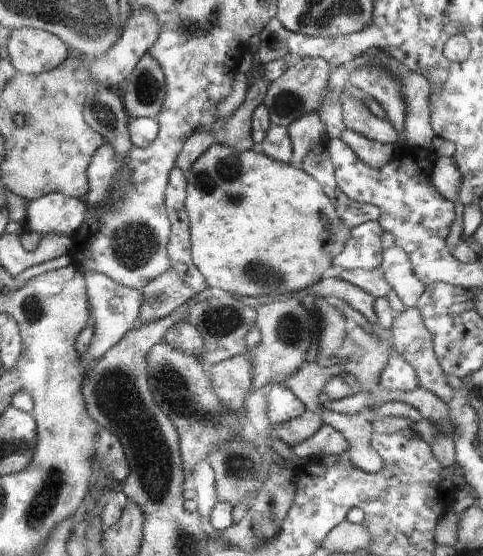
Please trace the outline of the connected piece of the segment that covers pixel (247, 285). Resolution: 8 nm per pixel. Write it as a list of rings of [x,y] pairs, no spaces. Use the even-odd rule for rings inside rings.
[[[219,140],[212,144],[187,171],[183,172],[187,179],[187,196],[185,199],[185,210],[189,217],[189,232],[191,237],[191,258],[194,265],[204,275],[207,285],[213,288],[220,288],[241,299],[256,299],[265,295],[283,294],[303,290],[309,285],[322,279],[322,273],[328,269],[333,259],[344,249],[349,236],[349,229],[336,215],[335,207],[331,199],[325,194],[323,187],[310,174],[304,170],[295,168],[291,163],[282,163],[273,160],[266,154],[256,153],[254,150],[237,152],[233,147],[226,146]]]

